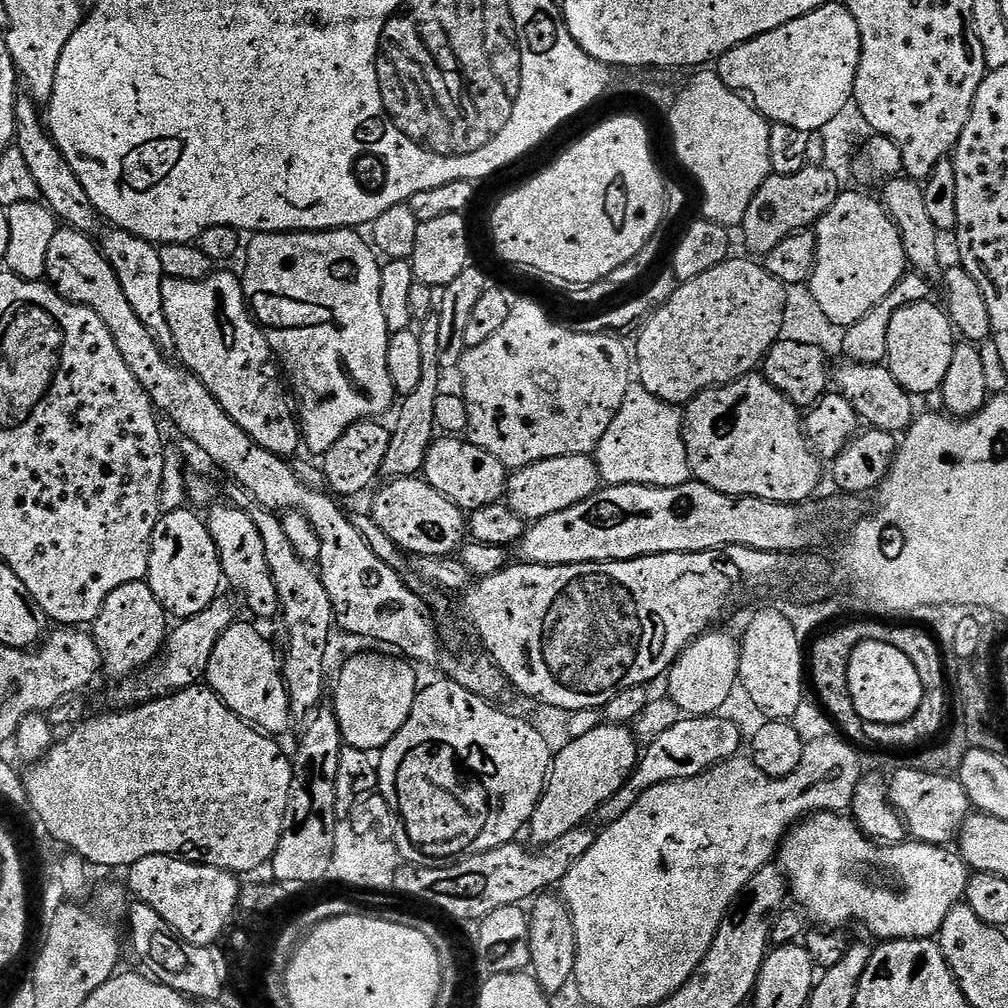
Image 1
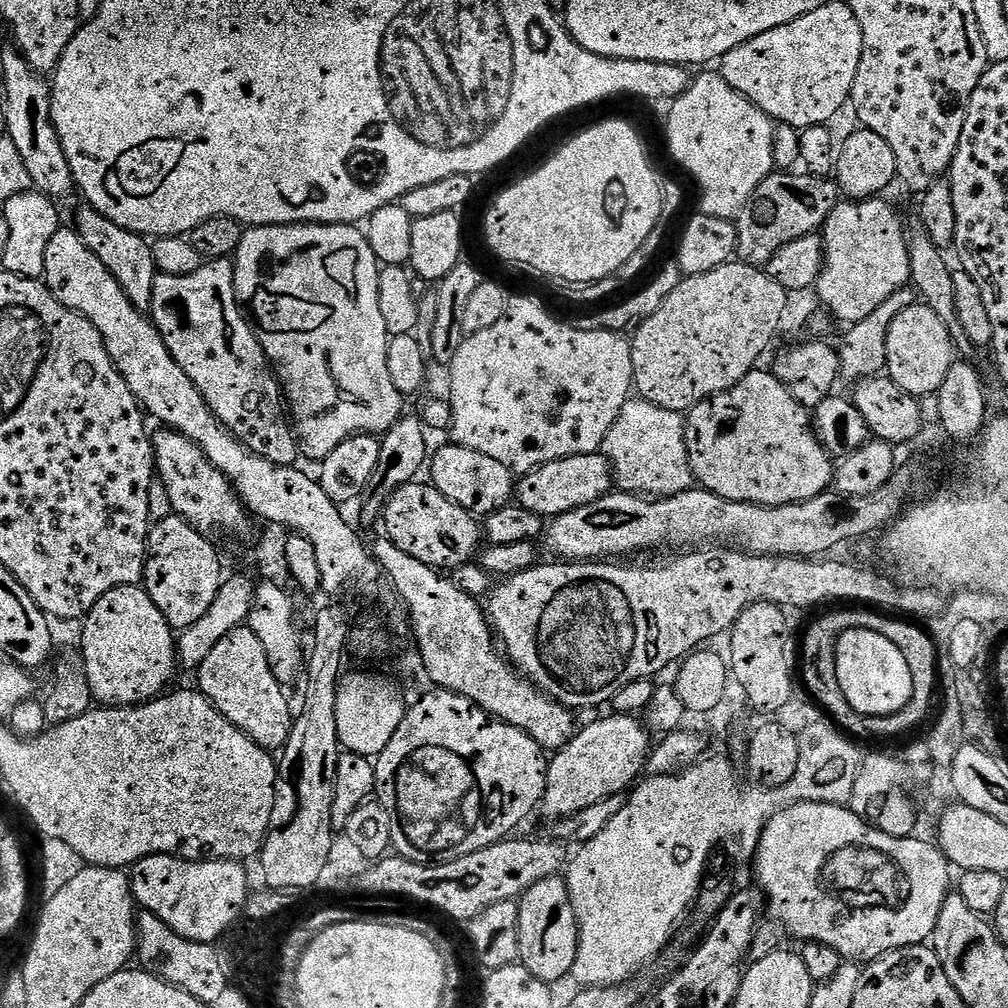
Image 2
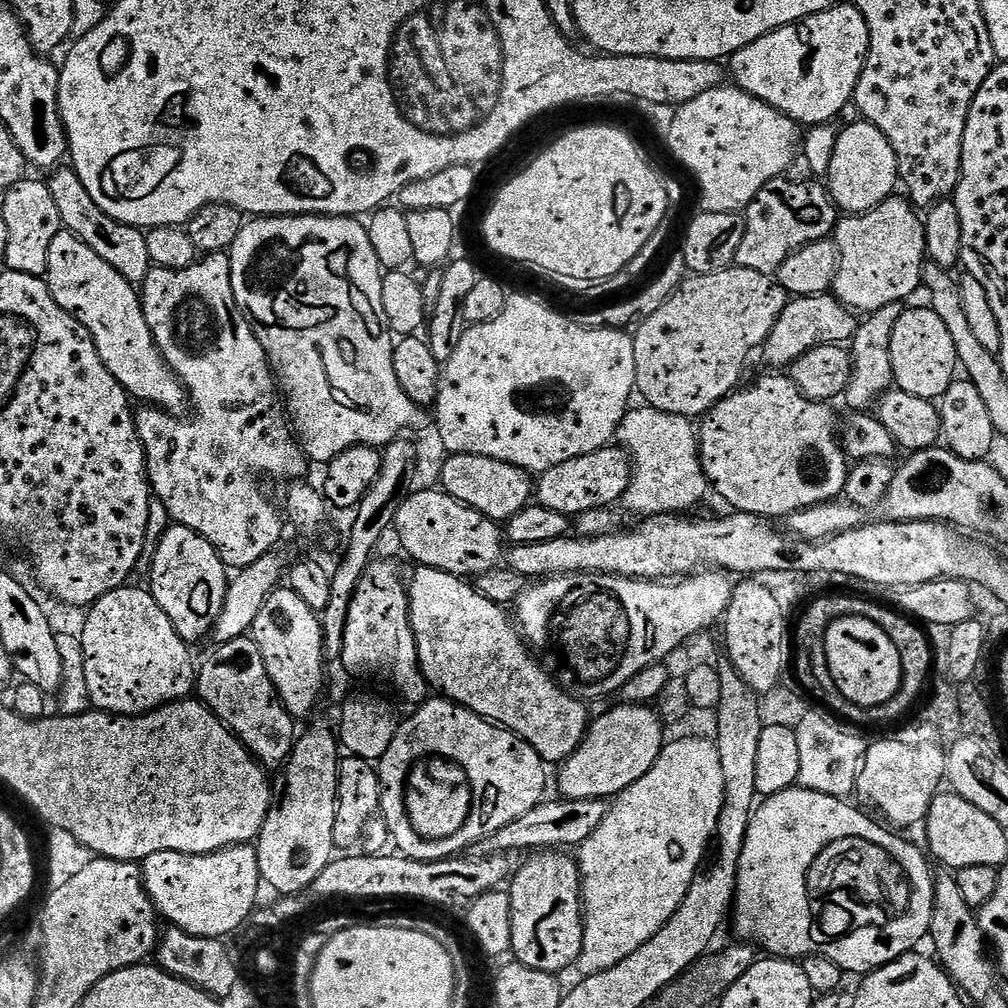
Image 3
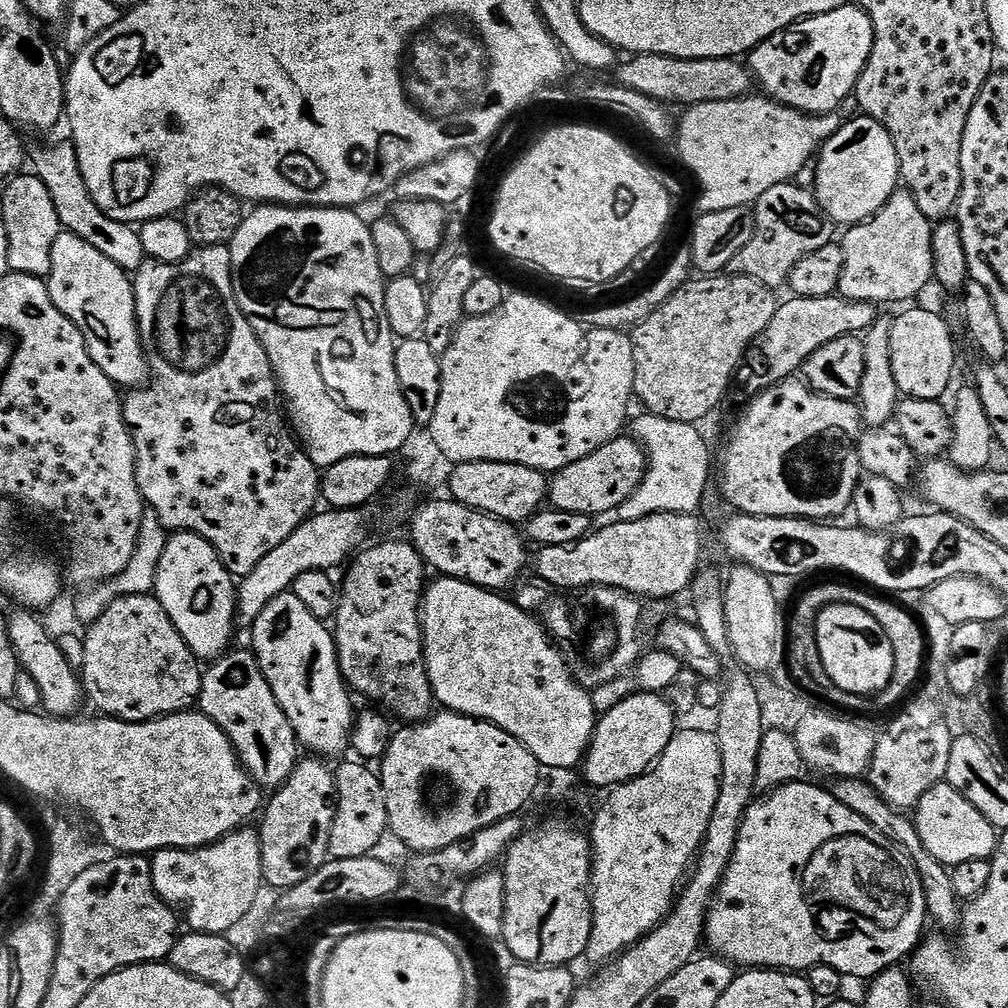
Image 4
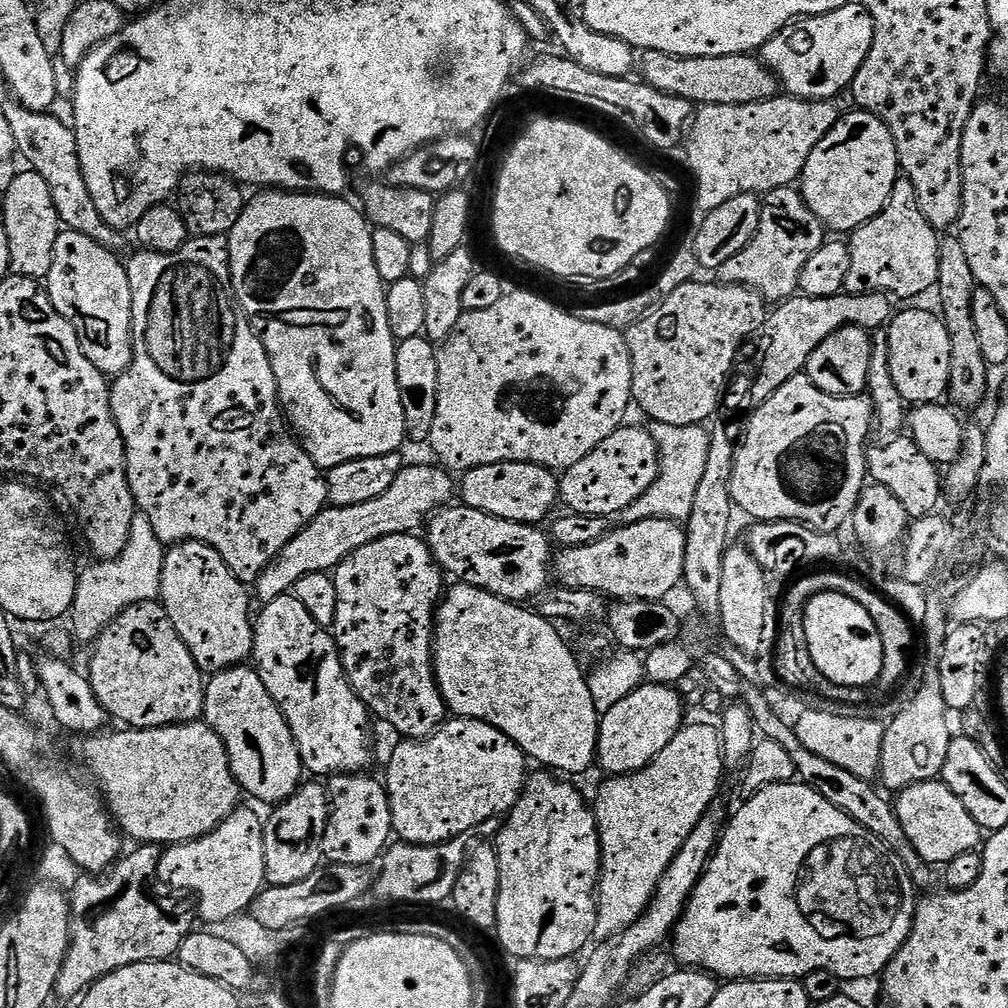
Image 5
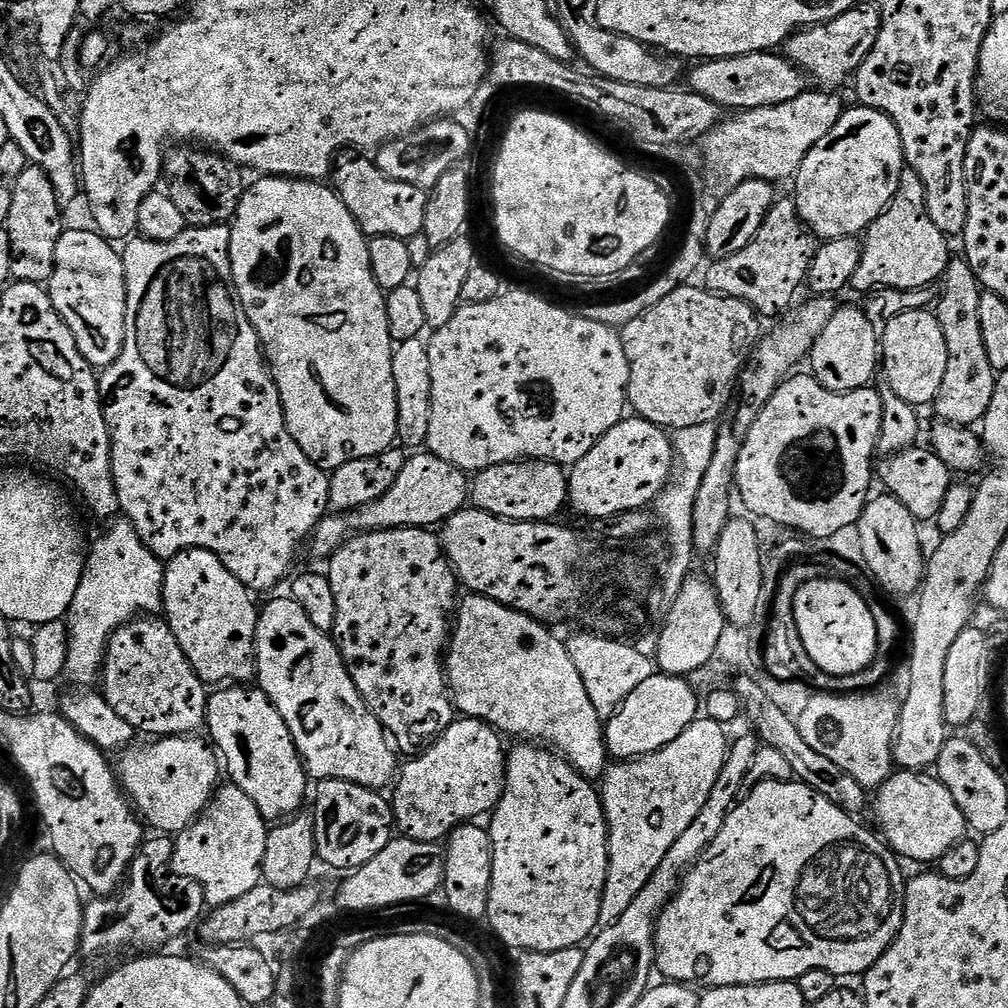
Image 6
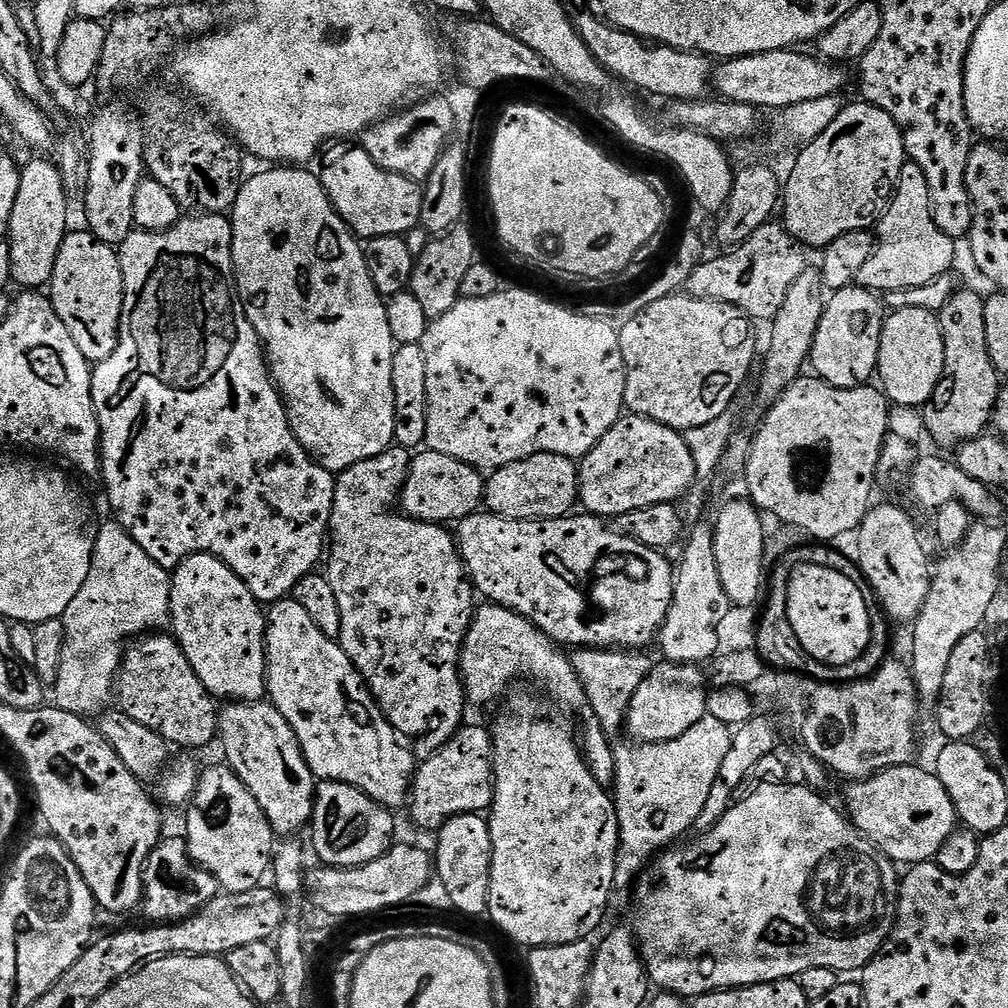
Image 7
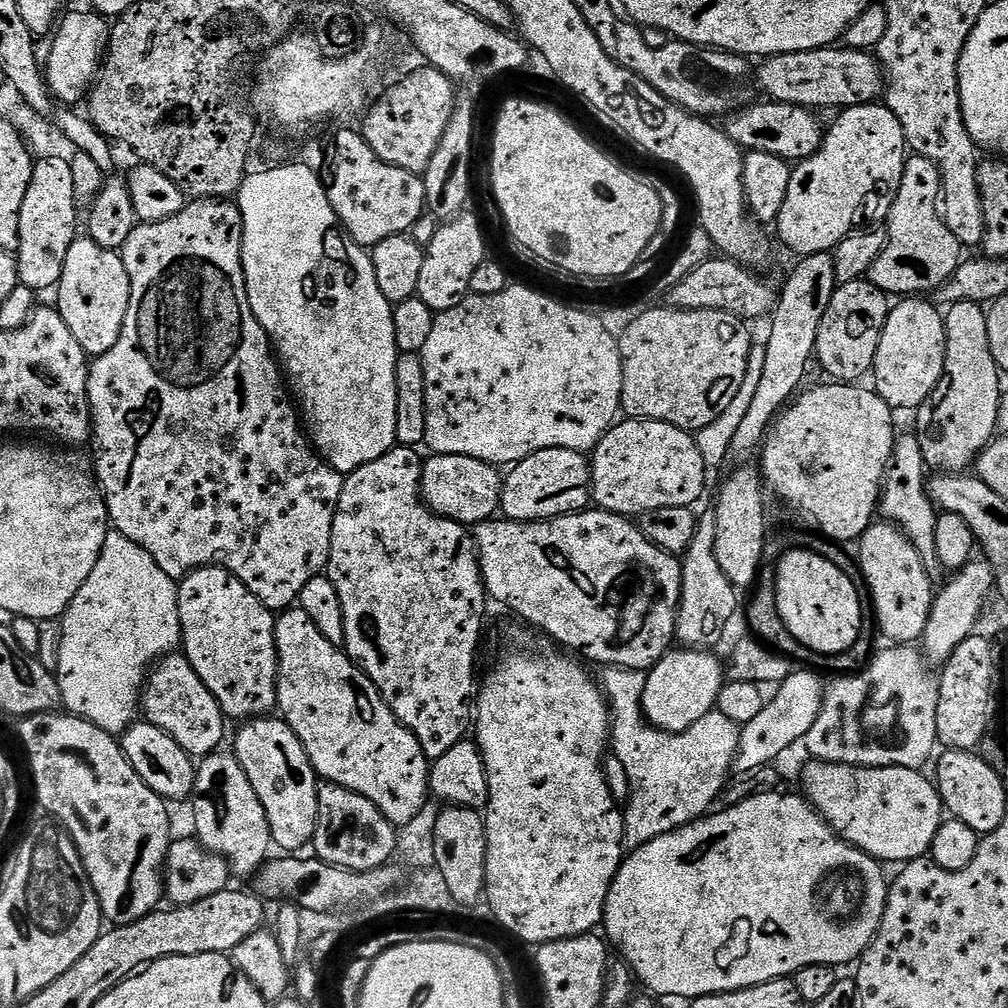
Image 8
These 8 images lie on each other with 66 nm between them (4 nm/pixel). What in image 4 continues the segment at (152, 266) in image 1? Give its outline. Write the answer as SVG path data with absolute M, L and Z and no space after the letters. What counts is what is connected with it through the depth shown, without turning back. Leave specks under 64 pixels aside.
M71 142L65 144L52 144L49 148L40 148L36 153L31 153L30 160L36 163L34 175L44 183L46 190L50 190L50 198L54 201L54 210L58 210L60 227L63 231L72 232L82 242L90 242L94 250L106 254L110 262L114 262L125 272L132 274L136 269L146 263L142 250L142 238L133 225L123 224L112 220L96 205L86 182L82 178L82 170L78 166L76 145Z

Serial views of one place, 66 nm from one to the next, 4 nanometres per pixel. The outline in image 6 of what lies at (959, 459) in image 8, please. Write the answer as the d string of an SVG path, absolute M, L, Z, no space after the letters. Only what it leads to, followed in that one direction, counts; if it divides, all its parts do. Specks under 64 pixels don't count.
M963 258L949 259L948 269L944 271L942 285L944 289L938 292L938 299L934 304L934 311L938 318L938 326L942 326L942 334L946 338L946 378L942 378L942 386L938 390L934 401L934 409L941 421L946 424L961 426L976 426L981 423L990 410L990 398L994 398L994 386L998 373L990 366L990 358L986 354L986 346L982 339L982 321L978 314L980 301L980 281L976 279L974 270Z

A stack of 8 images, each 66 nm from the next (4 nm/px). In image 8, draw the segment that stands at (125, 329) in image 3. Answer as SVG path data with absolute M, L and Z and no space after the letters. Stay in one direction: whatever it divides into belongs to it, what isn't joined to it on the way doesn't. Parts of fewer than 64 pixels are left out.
M76 239L66 254L56 294L60 317L66 326L70 326L70 334L78 338L78 346L92 358L109 352L122 334L122 322L130 302L130 278L126 274L123 255L98 246L93 240Z

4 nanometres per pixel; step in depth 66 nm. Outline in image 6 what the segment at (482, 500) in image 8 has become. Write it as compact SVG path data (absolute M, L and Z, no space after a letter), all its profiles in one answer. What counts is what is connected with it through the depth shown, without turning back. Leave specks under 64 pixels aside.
M427 450L417 451L404 461L394 486L374 502L343 514L329 514L312 531L310 549L316 556L330 558L350 539L350 534L378 532L381 528L427 528L443 525L465 508L470 500L470 476L450 462L442 462Z

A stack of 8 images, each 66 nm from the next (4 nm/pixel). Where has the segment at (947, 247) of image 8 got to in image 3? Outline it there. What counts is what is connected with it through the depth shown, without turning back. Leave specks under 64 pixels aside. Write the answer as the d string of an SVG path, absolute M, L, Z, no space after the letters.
M903 195L889 196L871 212L848 214L837 219L834 239L838 246L840 261L830 292L853 312L867 314L874 310L882 310L882 306L908 302L916 291L921 291L926 263L924 221L921 213Z

